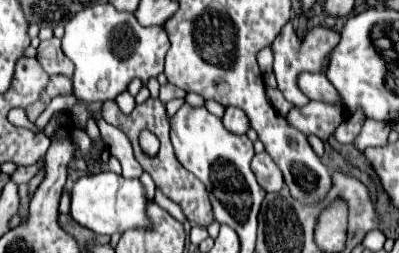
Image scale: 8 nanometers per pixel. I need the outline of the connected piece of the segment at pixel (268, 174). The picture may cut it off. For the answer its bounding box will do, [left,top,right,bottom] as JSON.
[250,151,284,191]

